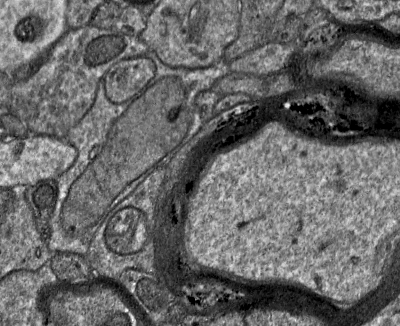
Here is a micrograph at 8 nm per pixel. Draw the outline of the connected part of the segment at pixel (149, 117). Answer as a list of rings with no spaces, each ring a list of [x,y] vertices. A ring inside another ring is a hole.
[[[152,50],[140,57],[149,58],[156,67],[154,77],[146,86],[129,100],[114,104],[106,97],[102,77],[97,85],[93,105],[82,119],[68,130],[64,138],[76,148],[78,155],[73,165],[55,180],[57,200],[48,220],[50,235],[47,247],[51,253],[71,252],[86,255],[93,236],[106,215],[130,195],[151,172],[158,167],[167,166],[175,153],[201,129],[204,121],[195,104],[196,96],[200,92],[211,90],[219,79],[231,72],[230,62],[224,59],[209,67],[188,69],[165,65]]]

